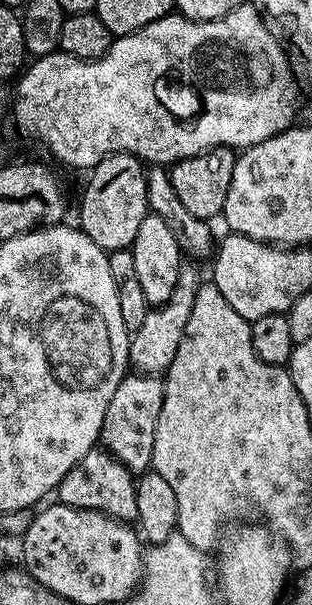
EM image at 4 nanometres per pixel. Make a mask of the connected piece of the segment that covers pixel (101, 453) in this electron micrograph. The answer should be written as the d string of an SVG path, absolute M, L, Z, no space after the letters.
M102 447L90 449L78 463L61 479L57 490L57 501L61 505L72 505L78 509L92 509L128 523L138 522L136 478L113 454Z

